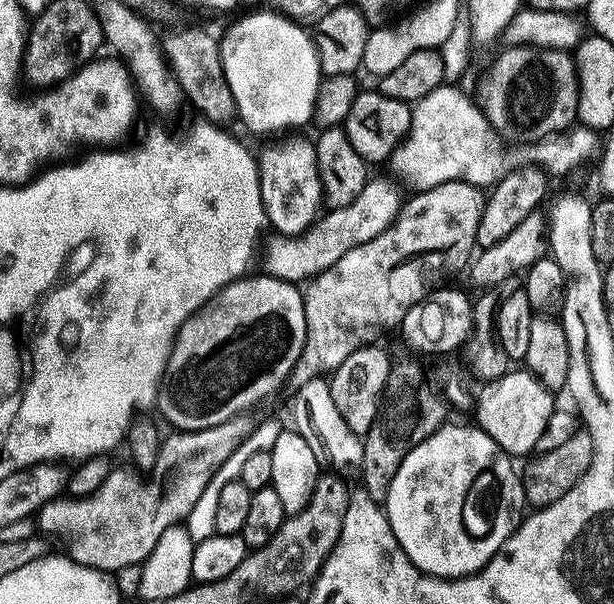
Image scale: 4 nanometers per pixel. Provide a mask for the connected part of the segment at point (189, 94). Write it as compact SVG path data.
M197 26L186 30L177 30L174 34L164 35L163 49L165 59L175 72L183 88L188 105L194 106L201 113L200 117L214 124L229 124L237 118L235 96L231 96L231 87L227 85L227 76L223 76L223 60L218 35L208 34Z

